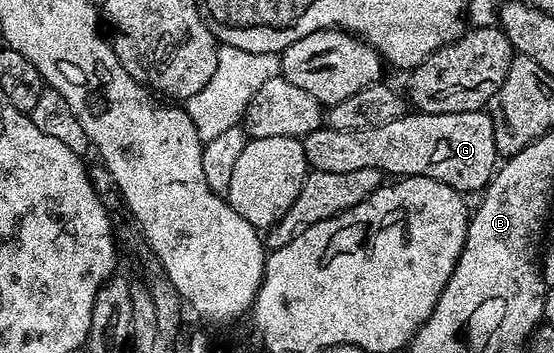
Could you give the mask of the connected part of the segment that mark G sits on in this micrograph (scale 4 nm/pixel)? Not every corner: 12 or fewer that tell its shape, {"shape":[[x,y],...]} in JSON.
{"shape":[[483,109],[408,111],[302,138],[314,171],[428,177],[478,194],[501,158]]}

